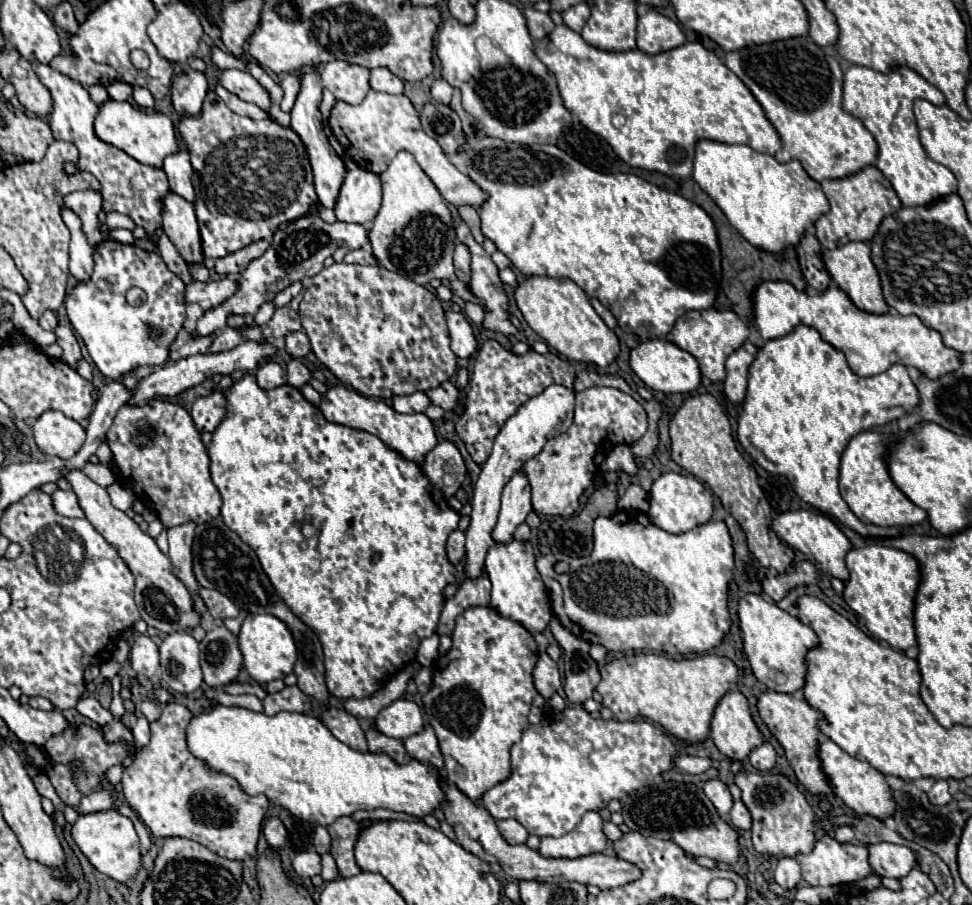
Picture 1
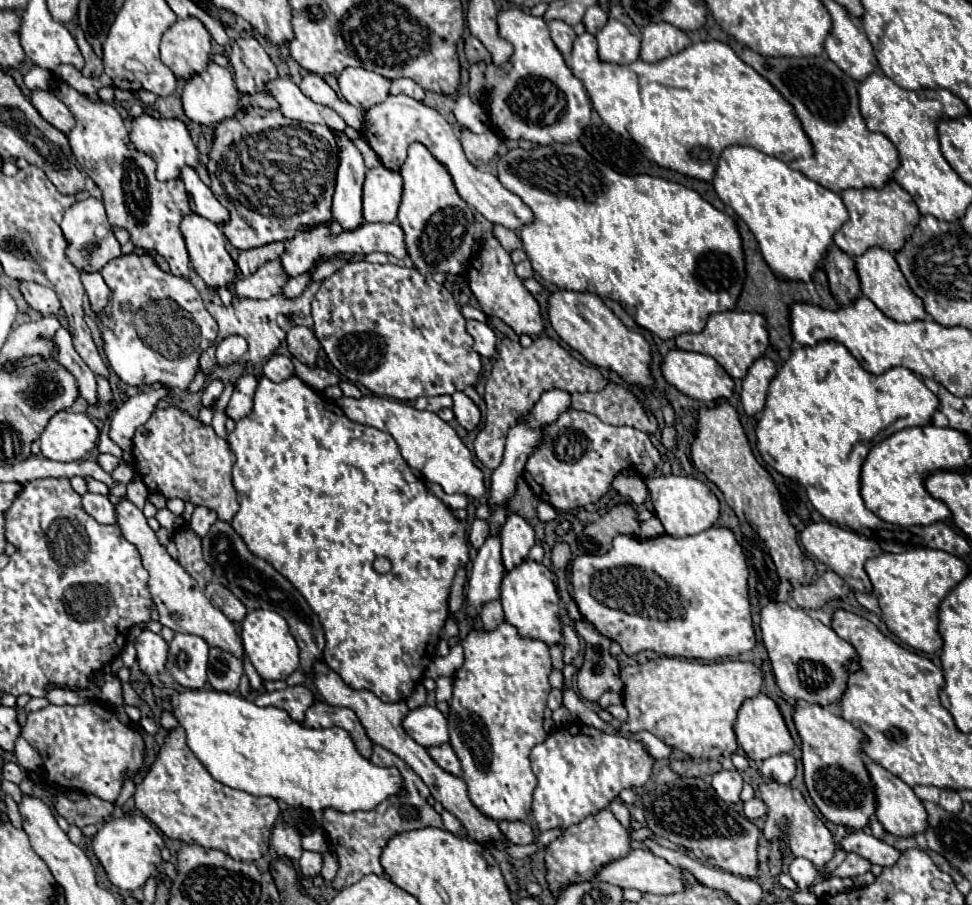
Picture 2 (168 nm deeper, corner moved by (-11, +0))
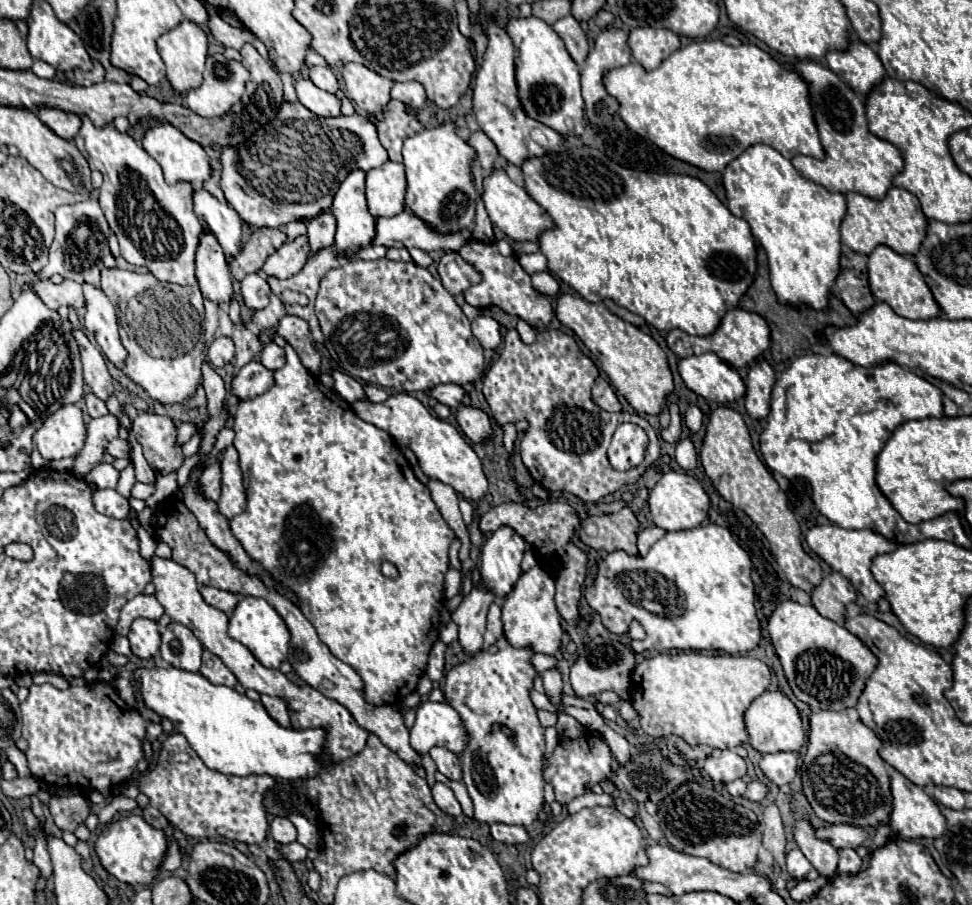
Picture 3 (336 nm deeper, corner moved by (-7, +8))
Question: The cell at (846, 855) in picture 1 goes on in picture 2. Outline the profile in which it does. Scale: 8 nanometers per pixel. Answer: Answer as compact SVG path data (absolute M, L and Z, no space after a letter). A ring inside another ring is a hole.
M847 854L845 860L829 876L841 876L841 878L851 876L853 878L853 876L861 876L861 874L869 872L869 868L871 868L869 860L861 858L859 854Z

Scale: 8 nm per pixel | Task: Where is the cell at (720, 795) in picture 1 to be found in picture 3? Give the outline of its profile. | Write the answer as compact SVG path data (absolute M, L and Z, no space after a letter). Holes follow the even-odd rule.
M723 750L721 756L709 756L703 764L703 770L711 776L713 782L729 784L737 778L743 778L747 772L747 764L741 756L731 750Z

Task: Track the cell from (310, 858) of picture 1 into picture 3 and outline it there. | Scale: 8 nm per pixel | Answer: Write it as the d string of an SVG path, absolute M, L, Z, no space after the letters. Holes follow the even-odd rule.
M291 842L291 844L285 844L285 846L279 846L279 850L283 852L283 856L289 862L305 862L307 854L309 854L309 850L299 842Z

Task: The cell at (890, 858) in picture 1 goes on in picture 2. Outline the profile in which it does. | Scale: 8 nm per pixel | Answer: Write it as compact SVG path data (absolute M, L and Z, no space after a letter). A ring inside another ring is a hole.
M863 830L847 834L845 838L841 838L839 846L845 852L855 852L855 854L867 858L871 864L879 864L879 866L891 866L893 862L897 862L897 854L901 854L893 846L885 844L883 840L875 838L873 834L863 832Z

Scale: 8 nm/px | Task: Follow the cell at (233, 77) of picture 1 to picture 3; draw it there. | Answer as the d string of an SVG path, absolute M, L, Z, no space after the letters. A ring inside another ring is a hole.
M297 78L295 80L295 90L297 90L297 98L299 102L311 110L315 116L339 116L339 100L337 96L319 90L309 78Z

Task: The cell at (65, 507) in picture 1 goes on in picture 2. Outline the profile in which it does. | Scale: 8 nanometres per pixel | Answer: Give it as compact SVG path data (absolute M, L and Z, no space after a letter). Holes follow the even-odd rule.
M87 492L87 494L83 496L83 508L85 508L85 512L87 512L89 516L93 516L99 524L115 524L115 522L117 522L115 506L109 502L107 496Z

